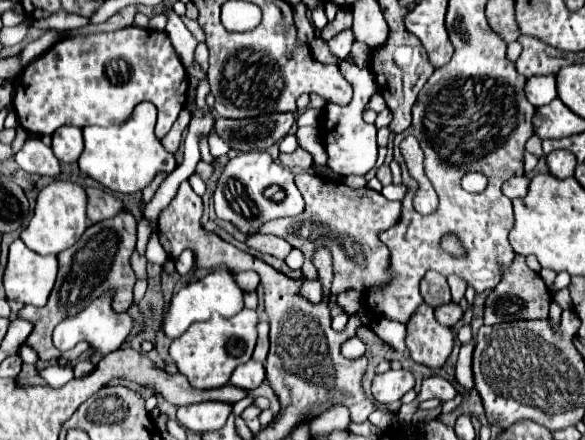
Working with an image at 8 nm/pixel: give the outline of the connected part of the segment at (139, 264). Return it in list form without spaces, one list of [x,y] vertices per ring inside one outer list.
[[[134,250],[134,254],[132,254],[132,269],[137,278],[147,278],[146,266],[146,257],[140,256],[140,254]]]

